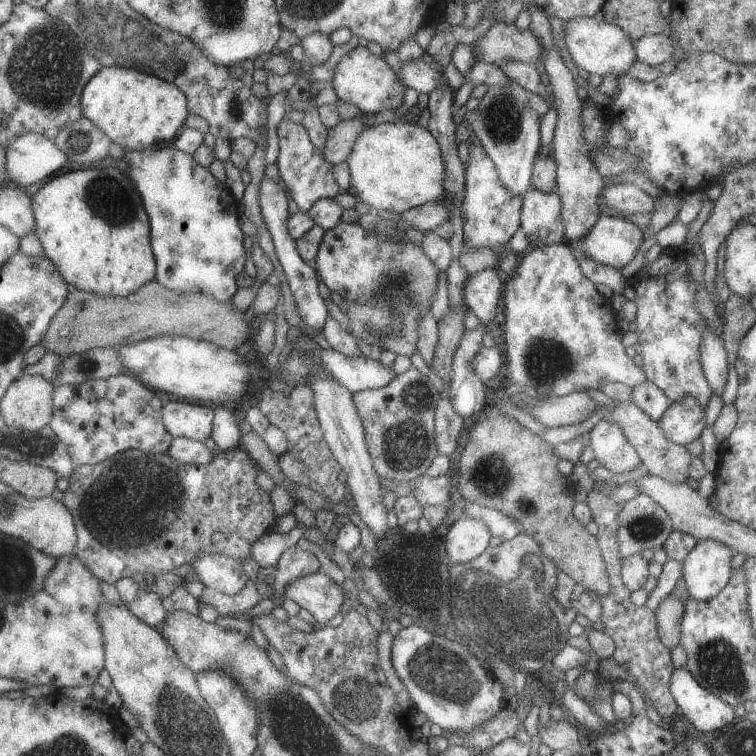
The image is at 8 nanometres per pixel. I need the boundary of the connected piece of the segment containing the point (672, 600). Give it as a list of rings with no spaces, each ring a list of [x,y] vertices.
[[[671,593],[663,597],[654,610],[658,635],[663,646],[669,650],[678,645],[683,611],[684,605],[681,600]]]

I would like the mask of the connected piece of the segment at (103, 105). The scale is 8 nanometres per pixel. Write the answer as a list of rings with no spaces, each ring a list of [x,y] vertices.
[[[103,67],[84,88],[83,112],[124,150],[172,144],[190,114],[186,92],[160,76],[134,68]]]

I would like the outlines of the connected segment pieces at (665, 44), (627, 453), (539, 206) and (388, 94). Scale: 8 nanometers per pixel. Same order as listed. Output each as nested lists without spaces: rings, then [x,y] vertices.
[[[666,32],[658,35],[645,35],[634,40],[636,60],[655,66],[671,58],[673,54],[673,42]]]
[[[598,421],[588,436],[588,446],[599,466],[617,474],[632,475],[640,470],[640,458],[617,423]]]
[[[533,186],[525,191],[522,228],[528,236],[529,248],[565,240],[561,210],[562,204],[555,191],[544,193]]]
[[[357,45],[340,58],[333,70],[333,88],[337,97],[356,105],[366,114],[380,114],[385,110],[399,109],[405,96],[405,88],[399,84],[395,70],[381,56],[376,56],[369,48]]]

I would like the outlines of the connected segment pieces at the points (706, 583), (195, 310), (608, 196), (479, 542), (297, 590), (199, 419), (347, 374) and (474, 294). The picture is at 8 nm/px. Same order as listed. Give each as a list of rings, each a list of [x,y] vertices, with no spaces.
[[[696,539],[695,545],[682,560],[682,578],[688,596],[696,601],[707,600],[715,596],[729,580],[731,568],[729,562],[734,551],[722,542],[713,539]]]
[[[155,280],[144,284],[135,294],[120,298],[72,289],[39,343],[65,360],[91,349],[119,349],[124,344],[163,335],[209,341],[234,351],[251,336],[251,327],[252,321],[245,322],[243,313],[232,307],[232,300],[222,303],[205,293],[181,294]]]
[[[630,184],[605,185],[599,191],[599,195],[608,208],[605,210],[606,214],[612,212],[632,215],[637,212],[652,214],[657,207],[657,197],[651,197]]]
[[[463,515],[449,529],[446,549],[453,563],[468,563],[495,542],[485,521]]]
[[[323,570],[292,580],[286,588],[286,596],[315,616],[318,624],[325,624],[339,614],[344,606],[345,585],[333,581]]]
[[[171,399],[163,409],[163,420],[174,437],[187,437],[205,442],[212,438],[216,410],[191,400]]]
[[[321,348],[319,352],[320,361],[332,379],[347,387],[352,393],[389,386],[397,376],[392,366],[386,366],[377,358],[347,356],[333,348]]]
[[[494,268],[468,275],[464,284],[464,300],[466,306],[473,311],[485,326],[495,320],[497,306],[503,294],[505,279],[499,276]]]

